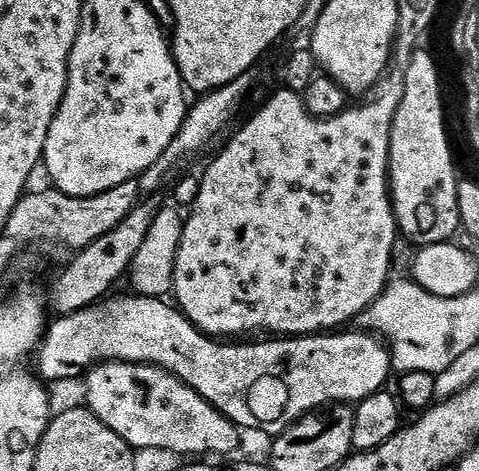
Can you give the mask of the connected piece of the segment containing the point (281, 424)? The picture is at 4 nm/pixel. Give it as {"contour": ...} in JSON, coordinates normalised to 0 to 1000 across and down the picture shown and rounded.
{"contour":[[[269,626],[271,631],[223,628],[219,635],[182,650],[180,656],[167,656],[157,665],[144,665],[140,673],[115,671],[102,684],[100,696],[75,743],[79,758],[79,783],[75,792],[90,811],[104,809],[146,809],[152,800],[169,803],[173,794],[196,781],[207,771],[236,771],[240,766],[273,766],[280,775],[330,775],[342,788],[357,792],[361,800],[372,800],[401,830],[409,830],[443,866],[466,877],[478,894],[497,904],[499,913],[541,911],[547,919],[578,924],[603,902],[626,892],[639,877],[651,877],[658,868],[668,868],[699,856],[745,856],[758,851],[768,839],[791,832],[797,817],[818,798],[814,745],[787,713],[775,705],[741,703],[743,707],[714,707],[722,703],[683,703],[670,711],[649,711],[645,715],[597,715],[595,720],[539,720],[532,732],[505,732],[514,728],[466,728],[422,705],[403,690],[370,645],[336,631],[294,631],[290,626]]]}

